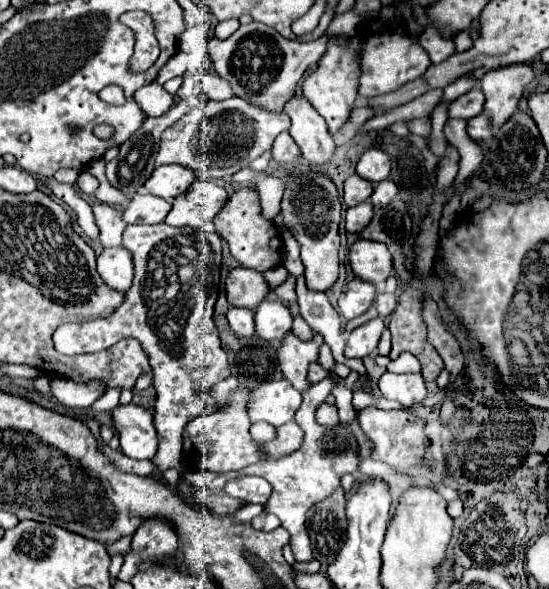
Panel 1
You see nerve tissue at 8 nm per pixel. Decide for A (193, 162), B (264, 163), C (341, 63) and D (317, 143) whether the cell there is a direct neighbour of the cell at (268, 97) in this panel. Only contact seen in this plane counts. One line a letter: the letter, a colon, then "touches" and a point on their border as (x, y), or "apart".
A: touches (256, 105)
B: apart
C: touches (314, 65)
D: touches (287, 100)

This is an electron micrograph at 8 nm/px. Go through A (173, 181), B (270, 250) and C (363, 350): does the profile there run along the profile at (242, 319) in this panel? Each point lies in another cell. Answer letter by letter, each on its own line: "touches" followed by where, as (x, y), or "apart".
A: apart
B: apart
C: apart

